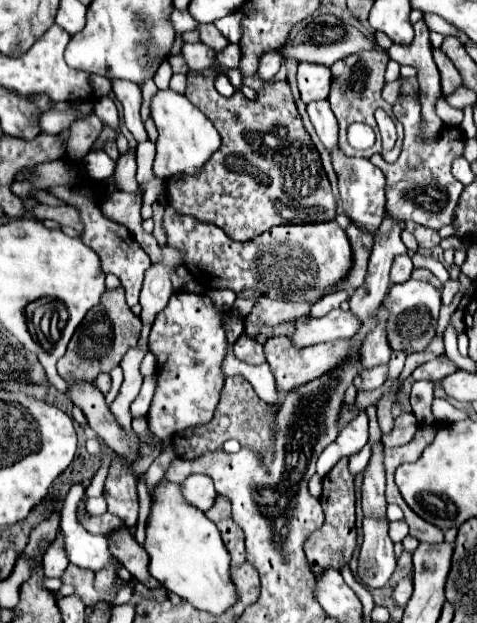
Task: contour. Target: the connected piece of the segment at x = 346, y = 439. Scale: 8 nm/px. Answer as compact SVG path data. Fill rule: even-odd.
M361 413L361 417L345 427L345 431L341 431L341 435L323 451L317 461L317 473L321 477L325 477L341 457L353 455L363 449L363 445L367 443L367 423L367 413Z

